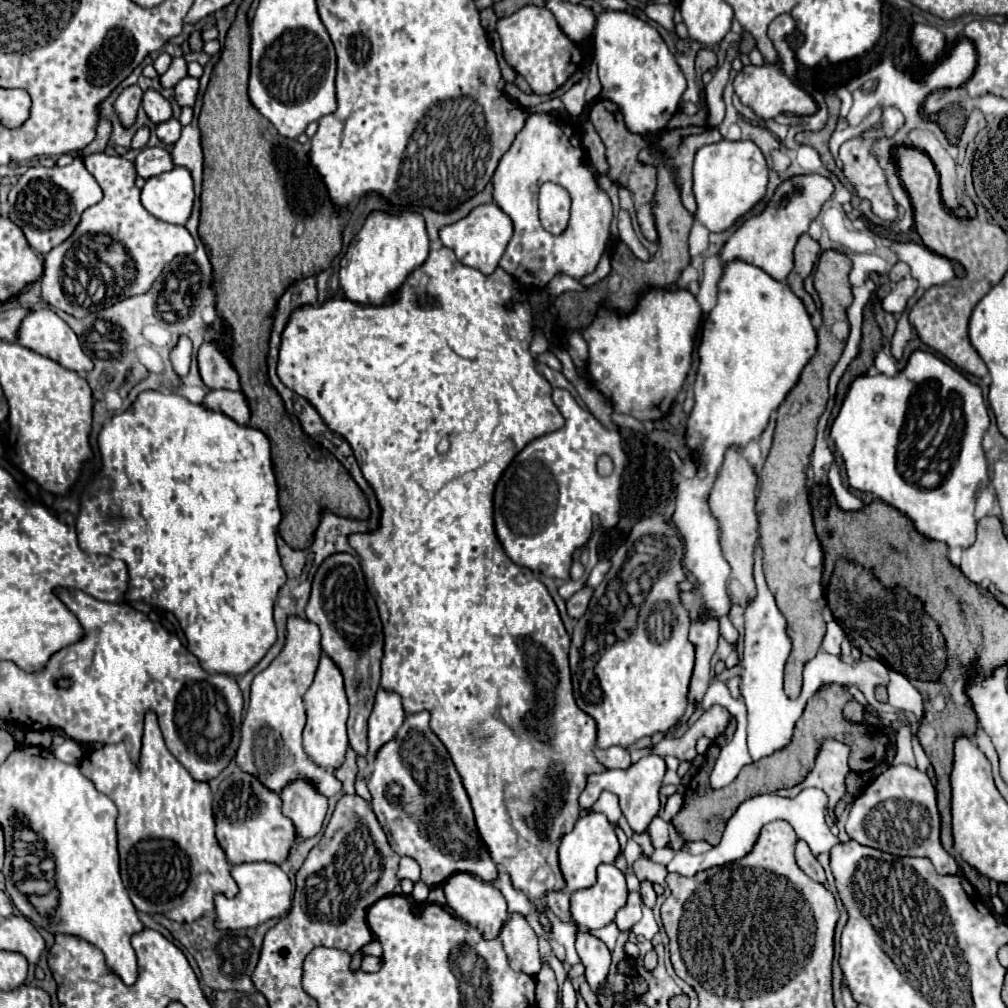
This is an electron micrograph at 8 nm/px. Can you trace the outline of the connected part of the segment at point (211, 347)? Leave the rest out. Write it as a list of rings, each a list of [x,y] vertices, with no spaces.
[[[206,340],[200,346],[198,366],[202,380],[210,390],[240,390],[240,376],[232,366],[230,356],[220,348],[216,340]]]

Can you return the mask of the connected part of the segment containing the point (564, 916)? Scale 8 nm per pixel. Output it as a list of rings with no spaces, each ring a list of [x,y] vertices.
[[[556,890],[554,892],[546,892],[544,900],[560,920],[570,920],[570,902],[568,902],[568,894],[566,892],[556,892]]]

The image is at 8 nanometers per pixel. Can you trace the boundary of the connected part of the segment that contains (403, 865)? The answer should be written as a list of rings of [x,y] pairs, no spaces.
[[[404,856],[402,860],[400,860],[400,868],[398,868],[398,882],[402,882],[402,880],[412,880],[414,884],[420,880],[420,866],[416,864],[416,860],[412,860],[412,858],[408,858],[408,856]]]

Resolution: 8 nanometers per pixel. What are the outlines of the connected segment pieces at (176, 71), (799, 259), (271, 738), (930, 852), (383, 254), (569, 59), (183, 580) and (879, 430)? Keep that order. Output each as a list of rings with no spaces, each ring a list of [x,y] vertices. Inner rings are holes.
[[[174,58],[168,72],[160,76],[160,82],[164,88],[174,88],[184,76],[188,74],[188,64],[184,58]]]
[[[808,234],[800,236],[794,248],[794,274],[798,274],[804,280],[812,272],[818,256],[820,256],[820,244],[812,240]]]
[[[292,618],[288,620],[288,634],[282,652],[266,670],[256,674],[252,680],[248,710],[242,722],[242,740],[236,752],[236,764],[240,766],[240,770],[256,776],[268,790],[276,794],[280,794],[294,780],[306,780],[314,784],[314,788],[326,798],[342,790],[340,780],[326,768],[312,764],[302,748],[302,730],[306,726],[304,692],[314,680],[320,656],[320,630],[316,628],[316,624]]]
[[[890,766],[880,774],[852,804],[846,832],[858,844],[894,854],[930,858],[936,872],[956,874],[956,860],[940,844],[940,814],[936,808],[936,790],[930,778],[912,766]]]
[[[386,212],[370,214],[340,262],[342,296],[362,306],[390,304],[398,288],[406,282],[406,278],[426,262],[428,246],[430,240],[426,234],[424,218],[420,214],[414,212],[404,212],[398,216]]]
[[[524,6],[512,16],[500,18],[496,32],[500,34],[506,62],[526,78],[534,94],[552,94],[558,90],[578,68],[580,50],[578,46],[560,30],[556,18],[548,8]]]
[[[146,390],[138,394],[138,398],[132,402],[128,410],[112,416],[110,422],[102,426],[98,434],[98,448],[102,456],[102,468],[86,484],[82,498],[80,498],[80,512],[76,520],[80,548],[86,550],[88,554],[104,552],[112,558],[124,560],[128,566],[128,576],[130,576],[128,590],[124,594],[124,602],[130,604],[130,602],[140,600],[150,606],[160,606],[172,612],[178,618],[188,638],[188,650],[200,660],[206,672],[228,674],[228,676],[246,674],[254,664],[262,660],[268,648],[276,642],[272,606],[278,596],[278,590],[286,582],[286,574],[280,564],[280,556],[276,548],[276,536],[278,536],[278,524],[282,520],[282,512],[280,512],[280,502],[278,502],[278,484],[276,484],[276,472],[272,466],[268,436],[258,428],[240,426],[232,418],[228,418],[224,412],[208,410],[202,404],[194,404],[180,394],[174,394],[174,392],[160,394],[158,390]]]
[[[916,350],[896,378],[884,374],[856,378],[832,424],[830,436],[844,458],[850,488],[870,492],[874,498],[902,512],[924,538],[944,542],[948,548],[968,548],[976,540],[976,494],[988,486],[988,462],[982,450],[982,436],[986,430],[988,410],[982,390],[944,360],[930,352]]]

